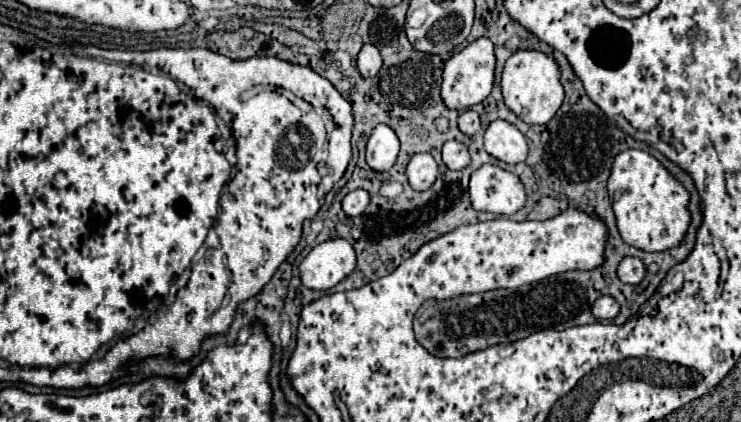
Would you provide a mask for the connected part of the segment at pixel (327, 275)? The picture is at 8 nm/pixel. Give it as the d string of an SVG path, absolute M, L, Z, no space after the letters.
M337 237L311 249L299 265L299 277L307 289L325 291L343 281L353 269L355 251L349 241Z

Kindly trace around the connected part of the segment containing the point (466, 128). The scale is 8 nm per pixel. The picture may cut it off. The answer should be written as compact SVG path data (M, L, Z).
M467 109L459 115L459 129L465 135L475 135L481 129L481 121L479 121L479 113L473 109Z

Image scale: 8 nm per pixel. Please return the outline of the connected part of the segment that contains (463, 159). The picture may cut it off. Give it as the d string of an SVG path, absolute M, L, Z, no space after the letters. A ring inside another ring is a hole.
M451 139L443 145L443 163L449 169L463 169L469 165L469 161L471 157L469 157L469 149L465 143Z

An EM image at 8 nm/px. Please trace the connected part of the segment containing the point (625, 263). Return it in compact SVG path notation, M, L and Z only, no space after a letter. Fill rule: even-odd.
M625 257L625 259L621 261L619 269L617 269L619 279L621 279L623 283L629 283L629 285L641 283L643 277L645 277L645 273L647 273L647 269L645 269L643 261L637 259L637 257Z

